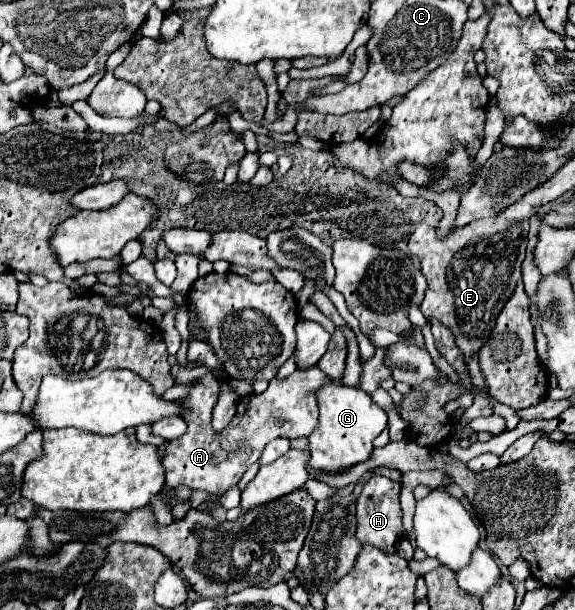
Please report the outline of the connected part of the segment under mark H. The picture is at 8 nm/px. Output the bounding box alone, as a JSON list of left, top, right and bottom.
[356,476,404,554]

